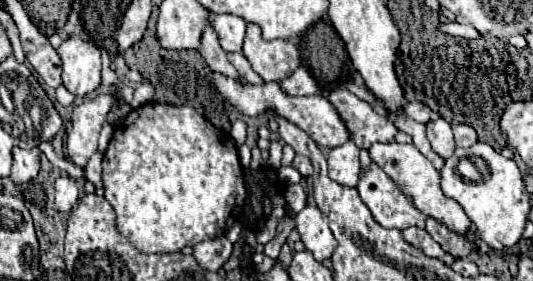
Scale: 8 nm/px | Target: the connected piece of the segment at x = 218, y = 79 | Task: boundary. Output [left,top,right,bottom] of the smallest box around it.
[208,72,348,148]

